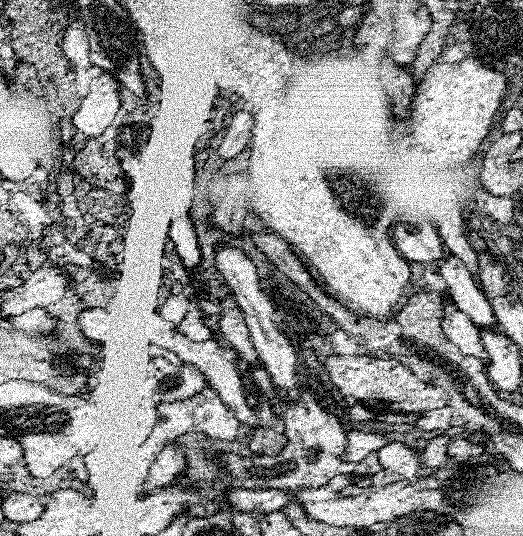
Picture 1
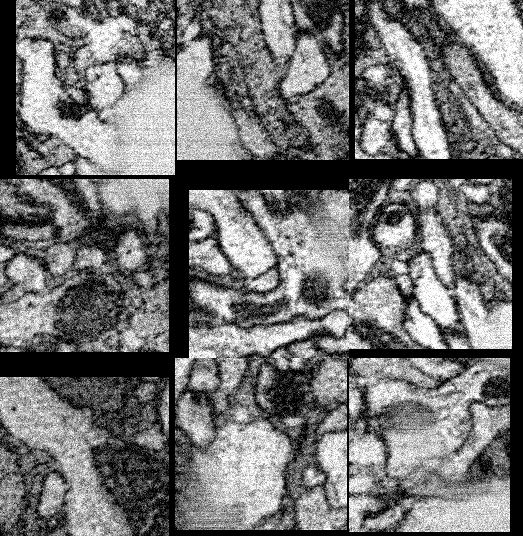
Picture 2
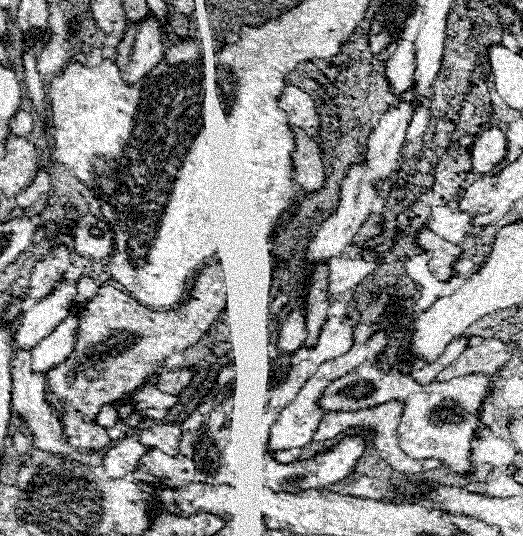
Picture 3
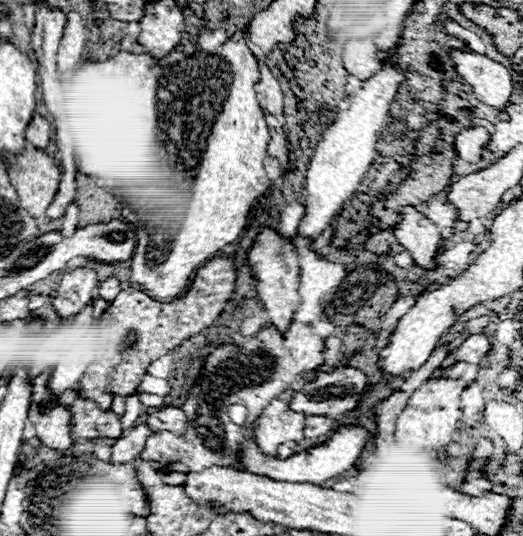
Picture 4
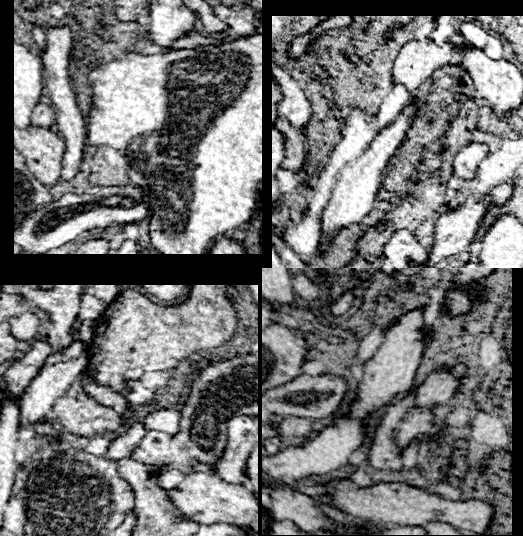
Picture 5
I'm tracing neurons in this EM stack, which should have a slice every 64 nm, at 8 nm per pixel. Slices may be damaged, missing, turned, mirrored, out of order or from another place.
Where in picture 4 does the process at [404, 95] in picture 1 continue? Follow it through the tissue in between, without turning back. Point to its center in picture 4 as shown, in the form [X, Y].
[163, 26]

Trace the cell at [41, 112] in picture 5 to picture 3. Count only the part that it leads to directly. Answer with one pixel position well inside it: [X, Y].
[22, 125]

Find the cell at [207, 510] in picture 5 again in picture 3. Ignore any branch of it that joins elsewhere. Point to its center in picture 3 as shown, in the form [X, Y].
[311, 513]

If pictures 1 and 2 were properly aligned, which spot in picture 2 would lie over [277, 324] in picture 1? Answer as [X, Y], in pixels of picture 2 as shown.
[437, 129]

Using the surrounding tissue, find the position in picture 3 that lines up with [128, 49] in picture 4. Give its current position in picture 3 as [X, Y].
[110, 58]

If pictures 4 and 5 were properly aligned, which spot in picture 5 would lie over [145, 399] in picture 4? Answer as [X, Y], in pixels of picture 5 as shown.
[146, 404]

